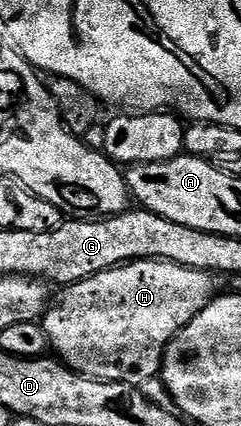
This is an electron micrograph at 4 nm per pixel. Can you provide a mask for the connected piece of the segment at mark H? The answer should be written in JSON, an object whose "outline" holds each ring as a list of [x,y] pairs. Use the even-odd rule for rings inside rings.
{"outline":[[[134,260],[131,264],[120,264],[118,268],[108,268],[105,272],[100,272],[91,278],[81,280],[77,284],[71,284],[60,289],[61,297],[58,300],[56,297],[50,303],[43,317],[43,327],[49,339],[49,347],[54,353],[58,352],[56,355],[68,367],[72,368],[75,372],[81,373],[83,376],[90,376],[93,380],[120,380],[122,384],[140,386],[147,378],[160,373],[161,361],[165,358],[165,348],[167,345],[181,333],[181,329],[191,322],[191,318],[195,318],[195,314],[202,312],[213,301],[213,297],[218,295],[217,280],[218,277],[212,272],[179,266],[170,260]]]}

